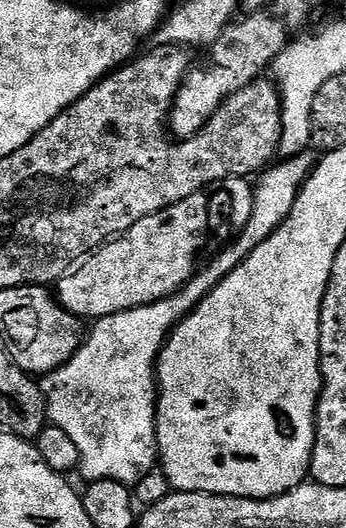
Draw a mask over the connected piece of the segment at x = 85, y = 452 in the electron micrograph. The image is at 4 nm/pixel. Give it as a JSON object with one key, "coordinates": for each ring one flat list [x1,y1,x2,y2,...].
{"coordinates":[[304,153,284,158,279,161,283,163,268,166,258,176,259,184,256,182,253,187,253,213,238,232,239,240,225,248,208,267,202,266,180,291,161,301,94,320,92,327,95,328,92,331,90,328,79,352,56,371,42,376,50,426,65,429,77,445,78,474,84,475,87,483,108,479,134,485,156,470,159,461,155,428,159,354,173,328,287,220,304,181,311,176,313,159,309,156]]}

